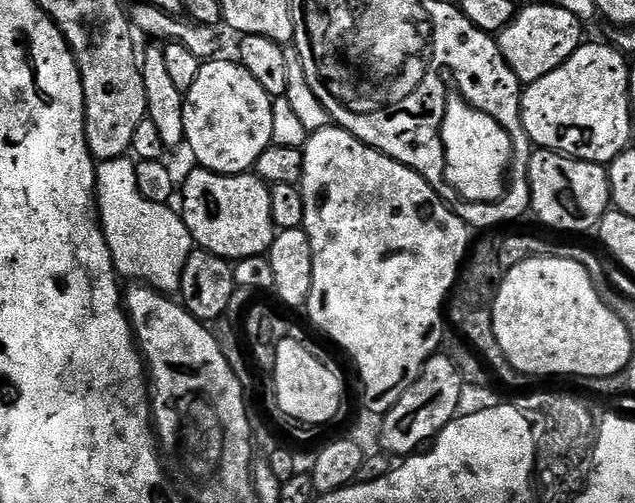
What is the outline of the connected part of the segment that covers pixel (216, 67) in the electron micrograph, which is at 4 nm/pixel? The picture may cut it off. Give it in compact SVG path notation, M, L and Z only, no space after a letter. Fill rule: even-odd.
M215 57L213 60L202 62L200 72L196 72L196 84L188 88L184 104L184 132L185 145L190 146L194 158L203 170L210 170L214 174L245 174L253 171L262 153L268 149L273 141L272 136L272 108L274 99L256 84L252 72L248 72L241 62Z

